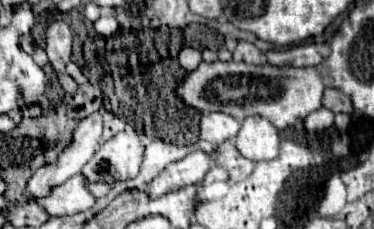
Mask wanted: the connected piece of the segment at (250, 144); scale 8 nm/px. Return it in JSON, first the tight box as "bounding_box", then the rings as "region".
{"bounding_box":[235,116,281,162],"region":[[[251,116],[241,124],[235,142],[237,150],[255,162],[275,160],[281,148],[281,132],[263,116]]]}

